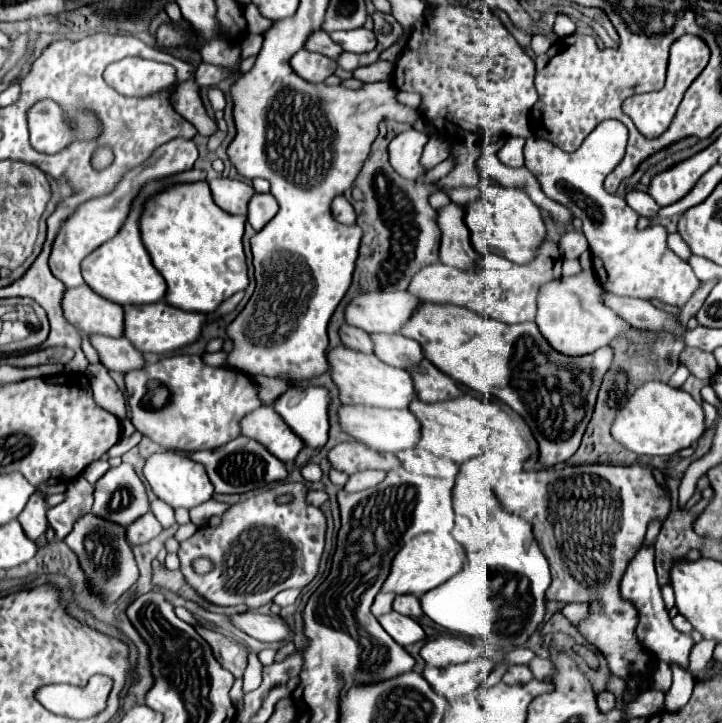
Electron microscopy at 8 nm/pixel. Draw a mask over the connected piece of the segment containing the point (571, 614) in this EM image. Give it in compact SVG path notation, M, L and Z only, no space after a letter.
M572 603L572 605L564 605L560 612L570 623L576 623L576 621L580 621L580 619L584 619L588 615L588 605Z

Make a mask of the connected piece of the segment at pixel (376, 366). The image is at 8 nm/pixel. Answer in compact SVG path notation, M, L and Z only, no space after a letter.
M338 345L328 351L328 367L330 367L330 377L338 387L338 397L344 405L360 403L372 407L406 409L408 403L416 397L410 375L404 369L394 369L390 365L384 365L374 355L358 353L344 345Z

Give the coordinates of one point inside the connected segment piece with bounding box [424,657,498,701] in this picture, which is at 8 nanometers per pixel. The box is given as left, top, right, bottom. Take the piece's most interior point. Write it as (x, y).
(453, 682)

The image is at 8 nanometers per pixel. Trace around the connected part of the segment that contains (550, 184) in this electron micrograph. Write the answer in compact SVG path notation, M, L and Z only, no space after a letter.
M620 121L600 123L572 155L552 147L548 141L528 137L524 145L526 169L538 179L548 199L568 207L574 217L582 219L582 233L590 243L592 265L606 291L638 299L656 297L668 305L680 307L692 297L696 285L700 285L692 267L668 249L664 227L654 225L638 231L636 211L632 211L624 199L606 193L602 187L606 175L624 157L626 139L628 129Z

